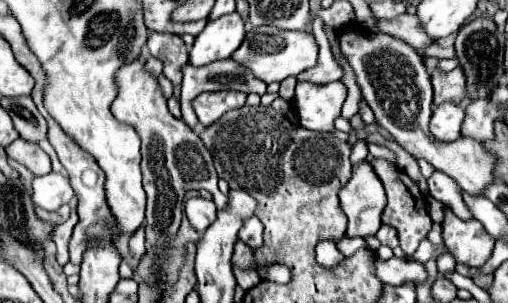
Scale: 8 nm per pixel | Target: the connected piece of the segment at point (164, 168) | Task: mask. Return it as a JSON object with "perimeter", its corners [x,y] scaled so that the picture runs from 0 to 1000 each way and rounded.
{"perimeter":[[[281,191],[262,211],[242,218],[230,238],[234,310],[219,343],[222,383],[238,409],[254,409],[278,455],[278,561],[281,561],[281,620],[289,634],[289,713],[285,713],[285,785],[293,818],[317,818],[344,792],[356,739],[356,667],[368,627],[411,620],[415,640],[431,634],[427,568],[411,495],[400,482],[392,449],[380,449],[380,429],[333,376],[329,330],[321,323],[309,257],[281,231]]]}

